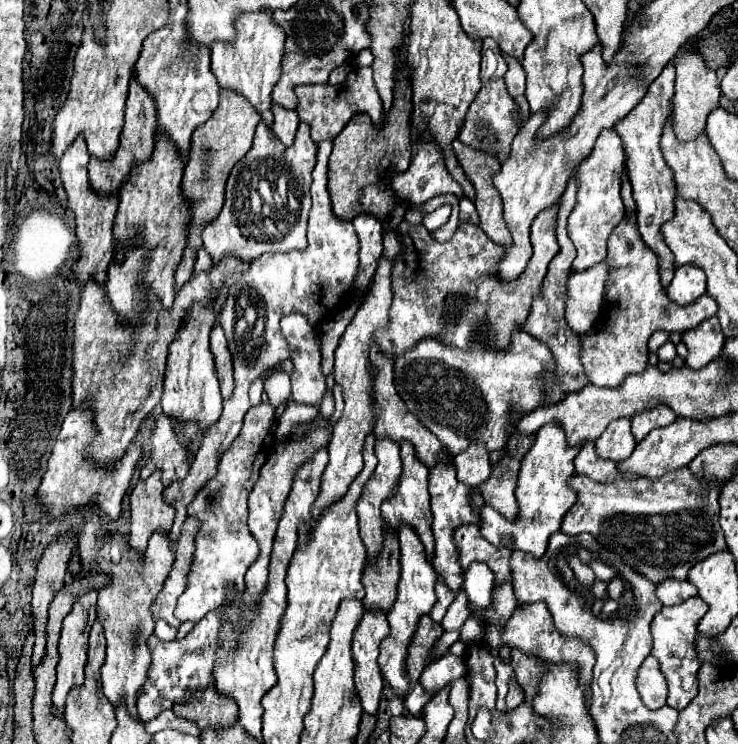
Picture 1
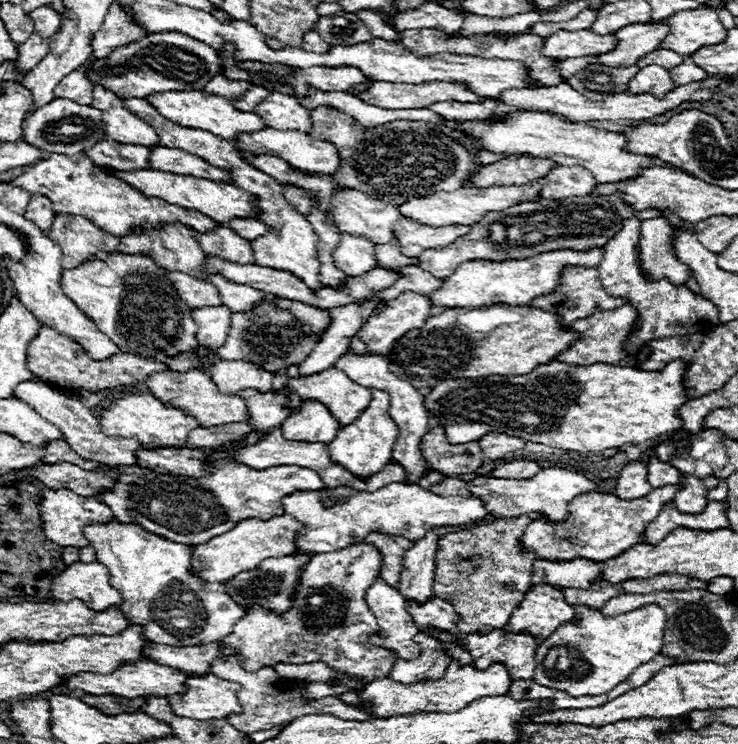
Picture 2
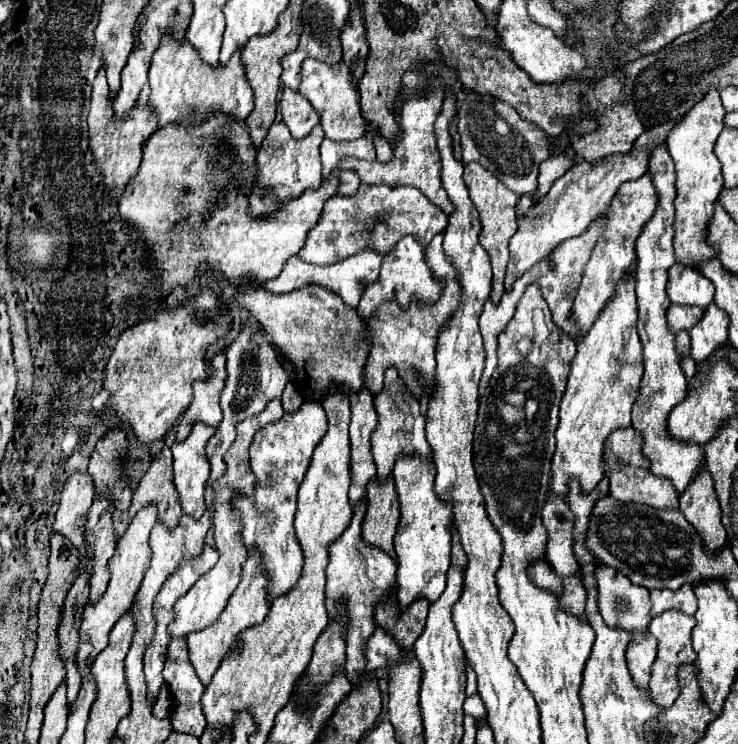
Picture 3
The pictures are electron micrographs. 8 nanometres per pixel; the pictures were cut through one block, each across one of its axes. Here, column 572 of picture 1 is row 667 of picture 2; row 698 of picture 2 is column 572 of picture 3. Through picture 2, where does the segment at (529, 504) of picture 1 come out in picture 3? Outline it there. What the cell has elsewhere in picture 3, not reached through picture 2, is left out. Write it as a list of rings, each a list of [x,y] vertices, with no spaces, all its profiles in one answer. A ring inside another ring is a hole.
[[[636,262],[630,266],[622,282],[618,282],[614,296],[608,300],[604,310],[600,312],[594,326],[588,330],[584,340],[578,344],[578,352],[570,366],[568,386],[560,404],[560,424],[556,430],[556,452],[552,458],[552,492],[564,494],[568,492],[568,480],[578,478],[584,492],[590,492],[602,478],[604,478],[604,446],[608,436],[618,428],[628,428],[632,424],[630,410],[638,394],[638,384],[642,378],[642,346],[636,330],[638,320],[638,306],[634,294],[634,272]]]

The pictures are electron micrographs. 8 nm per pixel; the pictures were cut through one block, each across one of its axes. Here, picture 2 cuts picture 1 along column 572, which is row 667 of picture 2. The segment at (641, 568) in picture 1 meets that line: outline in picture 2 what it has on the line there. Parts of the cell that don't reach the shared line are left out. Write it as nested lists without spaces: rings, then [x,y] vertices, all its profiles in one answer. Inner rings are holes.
[[[492,630],[486,636],[464,634],[462,638],[478,670],[486,670],[490,664],[504,664],[512,682],[534,680],[538,644],[530,634],[504,634],[502,630]]]

